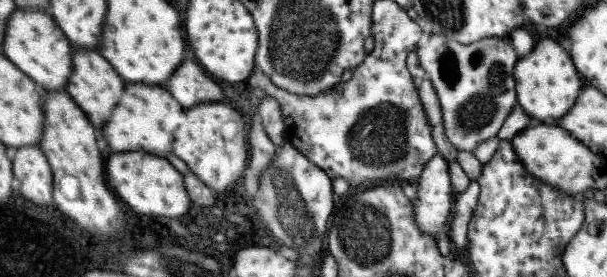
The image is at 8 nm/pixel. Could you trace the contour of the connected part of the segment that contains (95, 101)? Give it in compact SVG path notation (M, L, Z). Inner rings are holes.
M74 46L74 76L71 76L68 92L78 102L79 106L91 116L91 122L95 124L97 130L103 130L105 122L111 118L113 110L123 98L125 92L125 80L115 72L115 68L105 60L97 50L87 50L87 48L77 48Z

